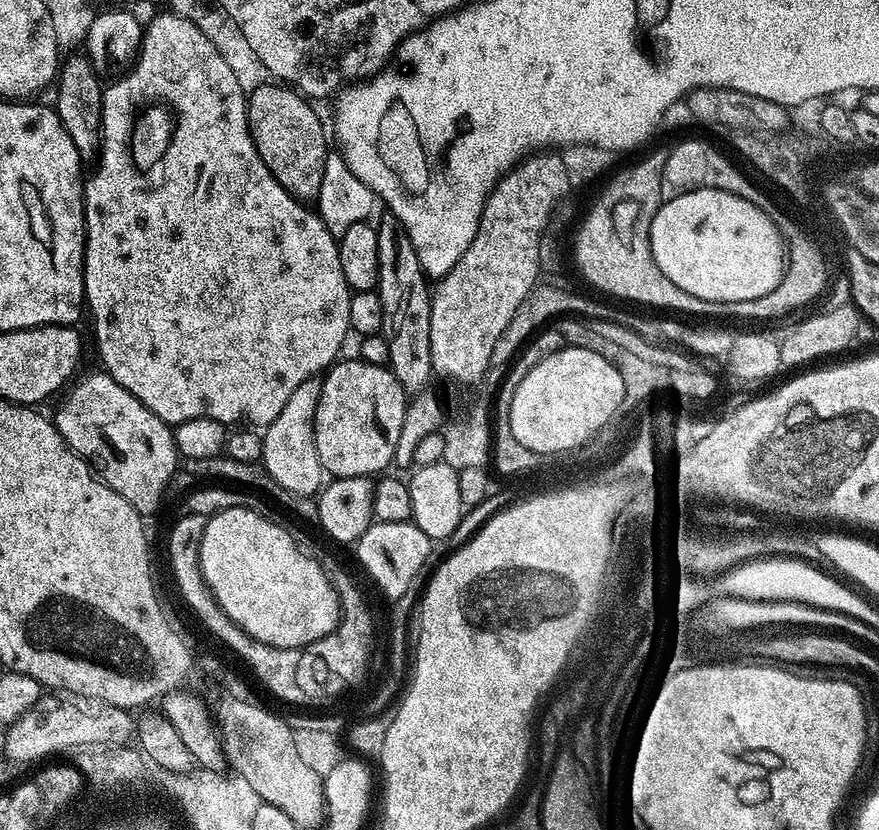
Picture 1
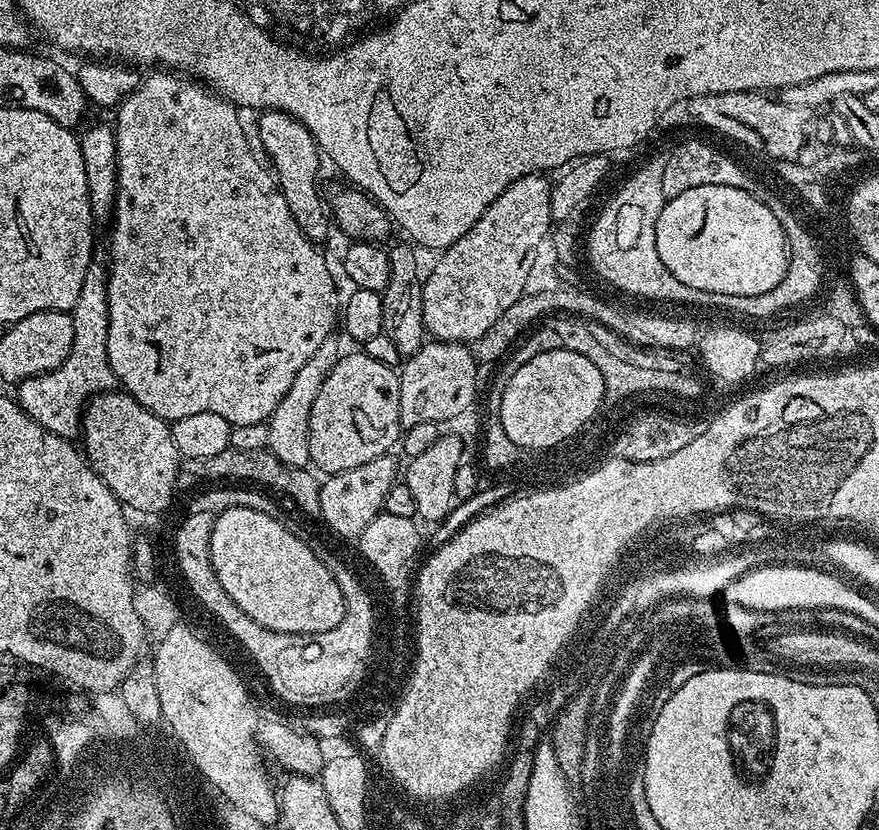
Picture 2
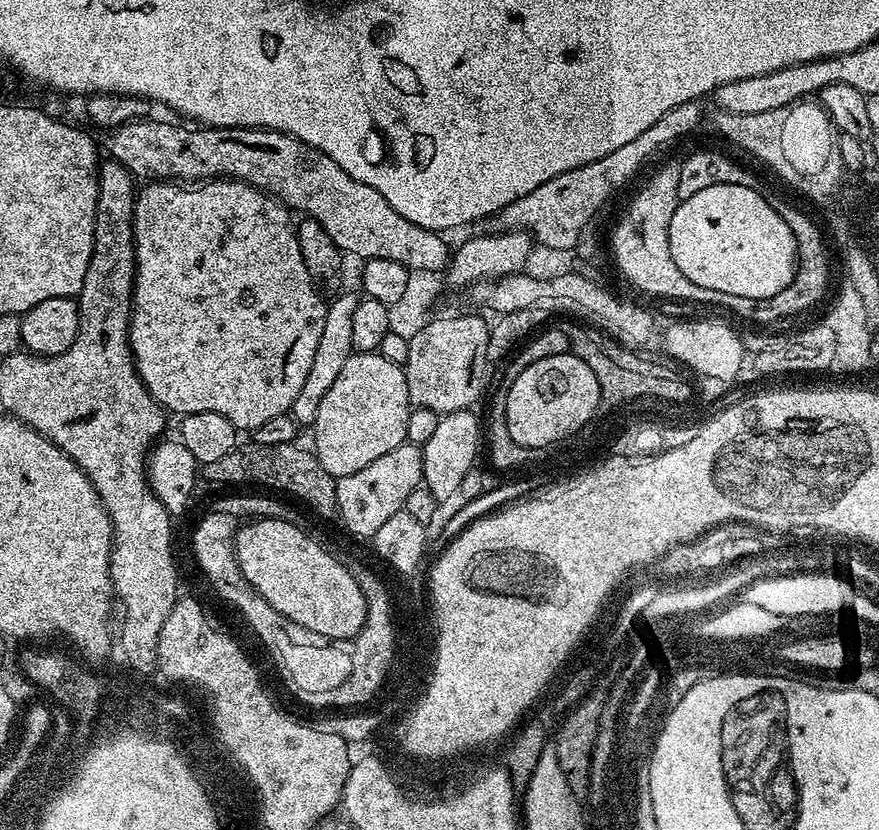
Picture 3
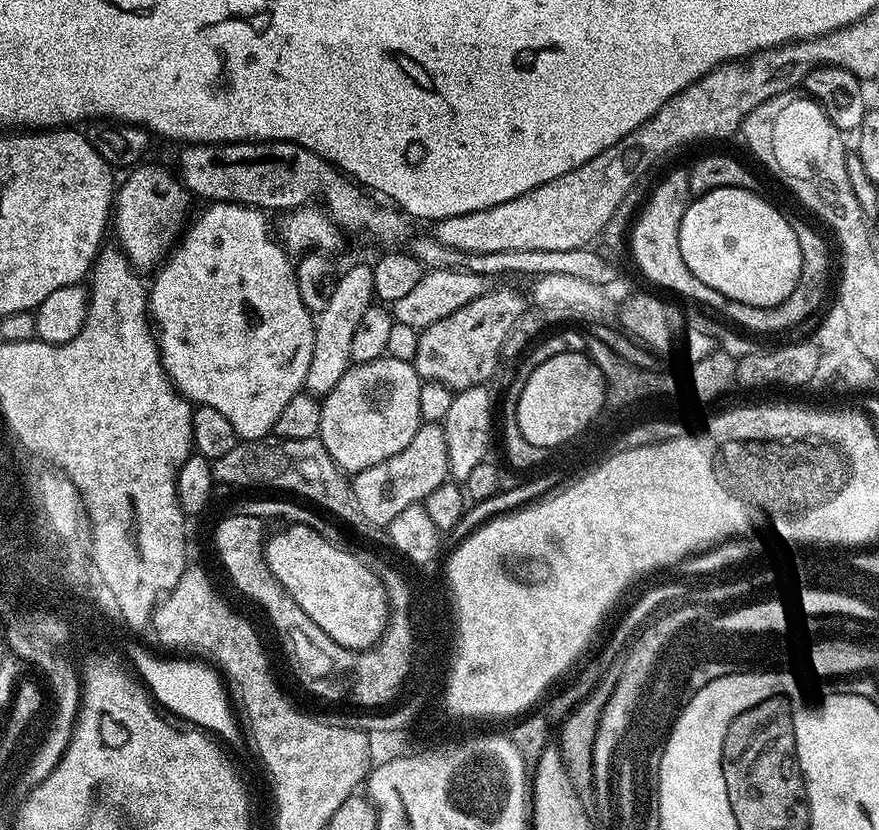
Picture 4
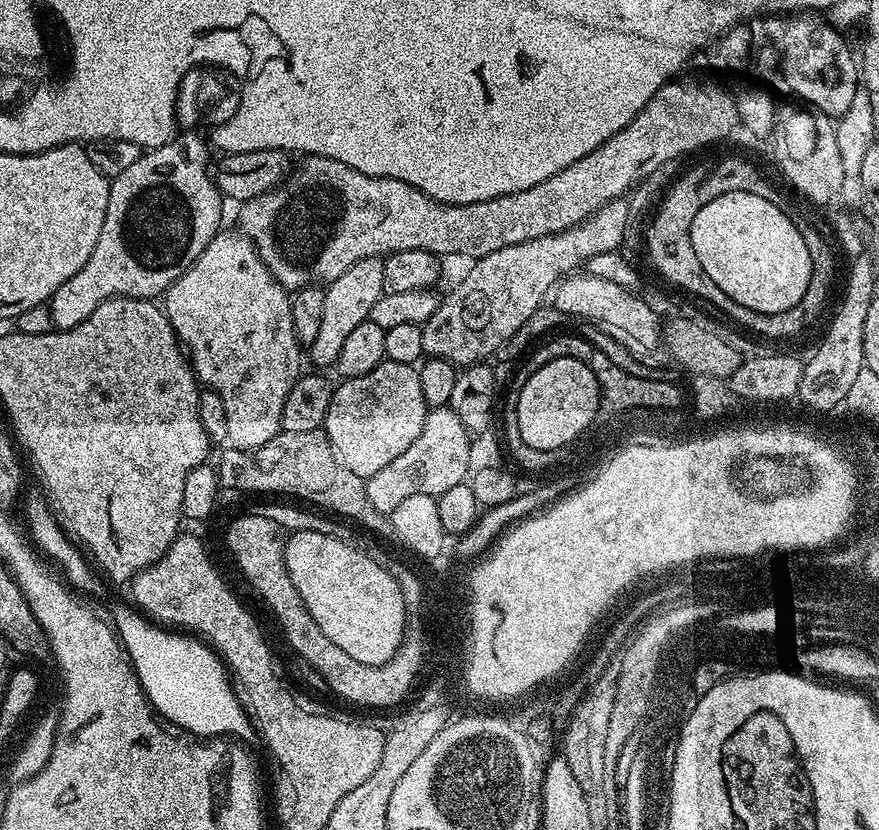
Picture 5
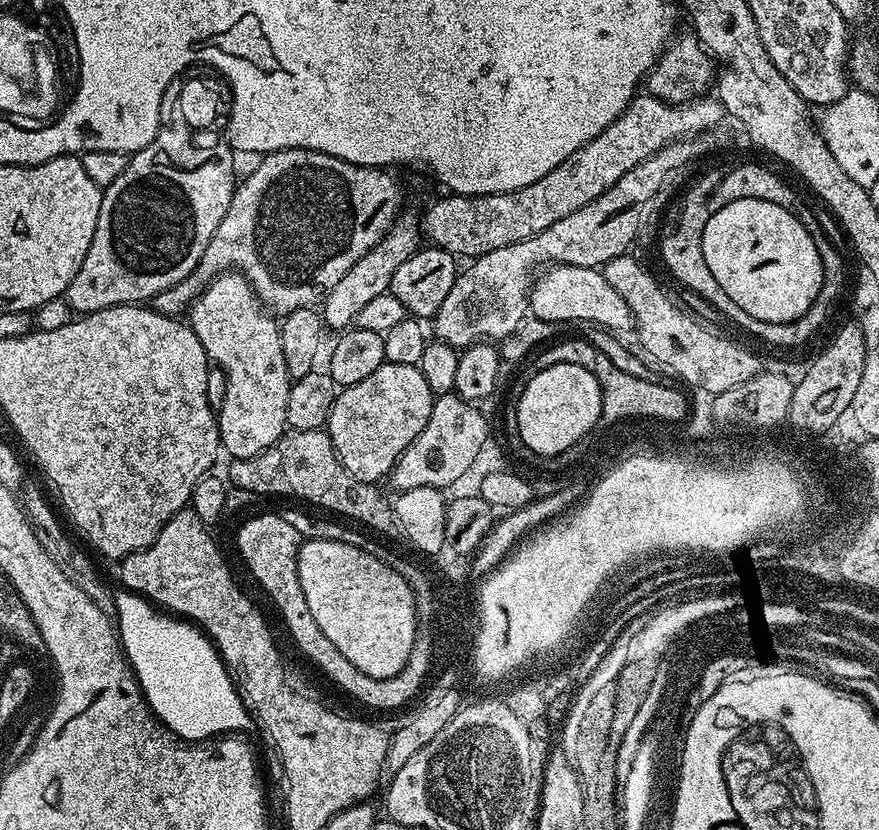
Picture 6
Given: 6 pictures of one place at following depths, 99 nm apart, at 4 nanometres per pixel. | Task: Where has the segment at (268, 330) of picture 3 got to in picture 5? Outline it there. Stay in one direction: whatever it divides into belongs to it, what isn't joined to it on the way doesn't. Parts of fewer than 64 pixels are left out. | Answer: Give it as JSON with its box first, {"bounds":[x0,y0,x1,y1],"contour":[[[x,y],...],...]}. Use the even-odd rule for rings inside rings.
{"bounds":[162,230,302,448],"contour":[[[239,230],[217,232],[190,270],[163,293],[162,307],[177,337],[190,353],[197,381],[212,380],[211,387],[220,396],[222,419],[228,431],[227,443],[234,448],[257,448],[270,442],[270,438],[282,431],[280,419],[284,403],[302,372],[302,345],[294,328],[289,289],[272,277],[251,240]]]}

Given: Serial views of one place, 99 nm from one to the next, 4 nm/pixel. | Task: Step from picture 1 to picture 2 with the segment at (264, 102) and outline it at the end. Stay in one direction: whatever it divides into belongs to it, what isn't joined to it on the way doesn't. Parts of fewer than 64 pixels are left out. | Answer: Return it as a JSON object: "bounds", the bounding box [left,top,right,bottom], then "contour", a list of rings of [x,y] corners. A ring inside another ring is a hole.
{"bounds":[260,110,334,246],"contour":[[[264,110],[260,116],[260,144],[264,147],[263,155],[272,159],[271,167],[286,198],[286,206],[290,206],[290,214],[312,243],[320,246],[328,236],[328,227],[334,224],[330,215],[330,204],[320,193],[320,160],[322,153],[316,144],[314,134],[298,118],[285,112]]]}

